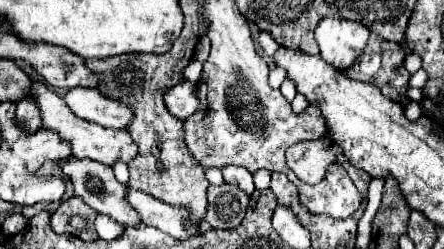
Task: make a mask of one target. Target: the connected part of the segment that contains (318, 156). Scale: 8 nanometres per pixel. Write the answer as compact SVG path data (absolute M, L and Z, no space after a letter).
M331 138L299 142L286 151L286 162L289 168L303 182L317 184L323 178L323 170L331 164L341 164L345 170L351 170L351 164L341 147Z

